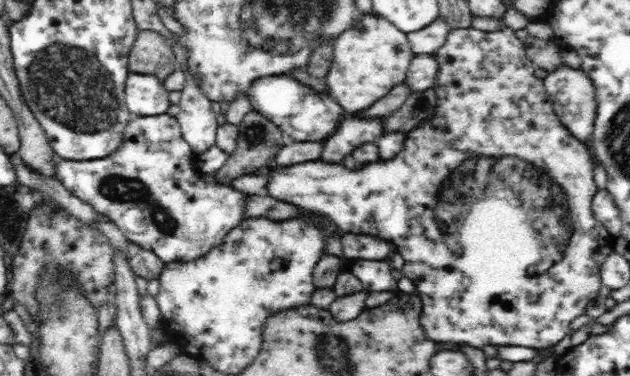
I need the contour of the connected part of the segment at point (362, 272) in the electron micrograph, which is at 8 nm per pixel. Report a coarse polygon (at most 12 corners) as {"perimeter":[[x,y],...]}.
{"perimeter":[[385,261],[347,266],[363,292],[397,290]]}

